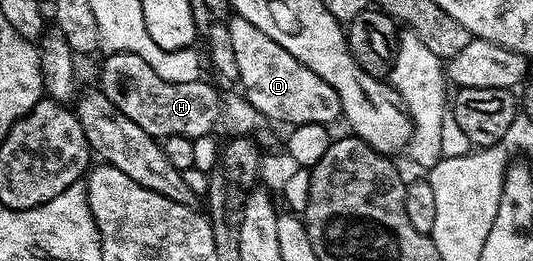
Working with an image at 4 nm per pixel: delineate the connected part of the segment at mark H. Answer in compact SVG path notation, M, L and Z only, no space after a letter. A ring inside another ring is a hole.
M112 52L99 73L99 89L141 129L158 139L187 136L190 139L212 134L219 123L219 91L206 80L167 82L136 54Z

